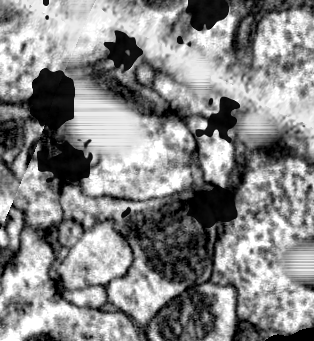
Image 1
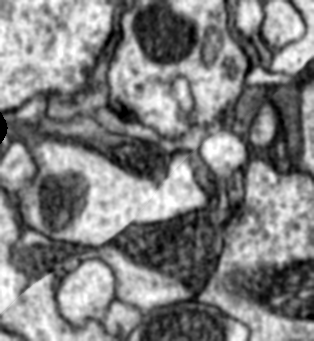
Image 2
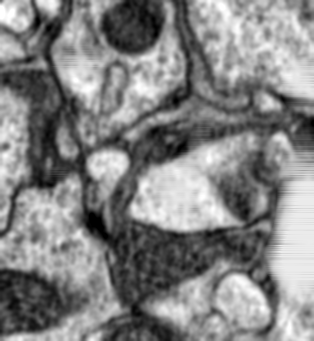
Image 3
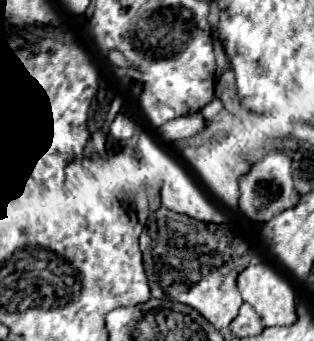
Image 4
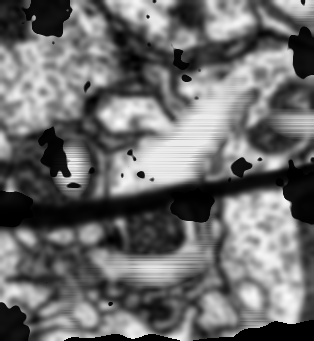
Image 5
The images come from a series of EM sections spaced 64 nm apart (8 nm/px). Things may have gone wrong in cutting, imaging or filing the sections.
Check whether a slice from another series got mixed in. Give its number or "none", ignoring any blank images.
none

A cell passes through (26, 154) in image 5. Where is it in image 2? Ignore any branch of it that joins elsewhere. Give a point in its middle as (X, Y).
(153, 265)

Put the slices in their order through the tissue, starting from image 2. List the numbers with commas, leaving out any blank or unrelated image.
2, 3, 4, 1, 5

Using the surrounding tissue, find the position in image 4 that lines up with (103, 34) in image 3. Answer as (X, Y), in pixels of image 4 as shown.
(124, 42)

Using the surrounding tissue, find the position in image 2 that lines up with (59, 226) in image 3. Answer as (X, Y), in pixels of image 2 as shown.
(270, 214)

